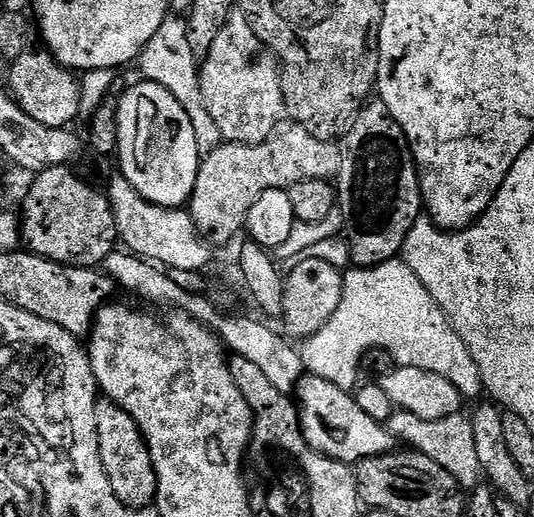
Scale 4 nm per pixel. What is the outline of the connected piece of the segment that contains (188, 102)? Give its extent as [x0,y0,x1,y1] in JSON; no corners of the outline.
[140,21,224,156]

